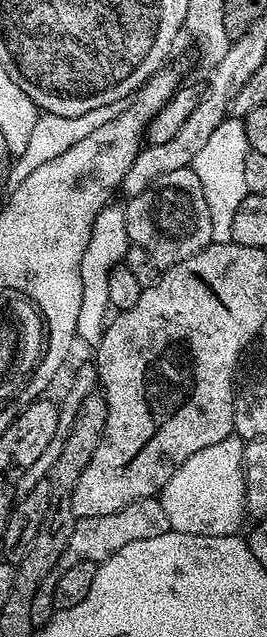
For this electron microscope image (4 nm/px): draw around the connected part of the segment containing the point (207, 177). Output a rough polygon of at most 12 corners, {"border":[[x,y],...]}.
{"border":[[228,118],[201,146],[194,170],[213,222],[231,243],[247,197],[243,120]]}

